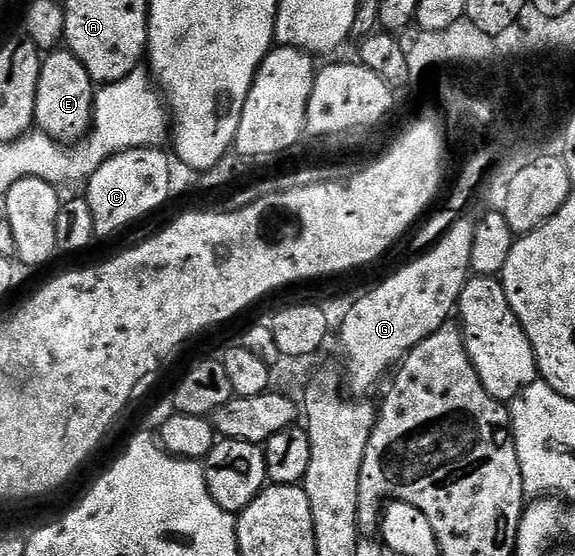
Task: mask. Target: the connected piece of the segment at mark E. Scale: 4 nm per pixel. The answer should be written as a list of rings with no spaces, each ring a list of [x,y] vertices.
[[[53,51],[41,62],[39,87],[35,91],[36,128],[62,143],[76,143],[89,132],[93,124],[95,82],[87,75],[87,67],[68,51]]]

